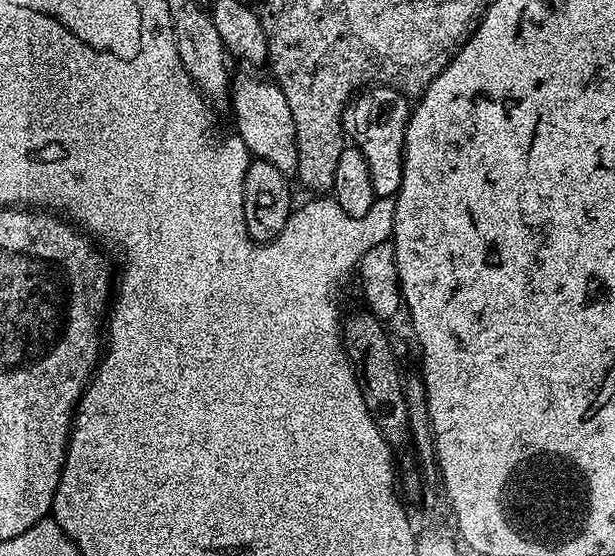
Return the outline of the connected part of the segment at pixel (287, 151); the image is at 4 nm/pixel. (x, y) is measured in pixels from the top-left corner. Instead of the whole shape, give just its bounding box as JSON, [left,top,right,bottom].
[230,69,298,177]

